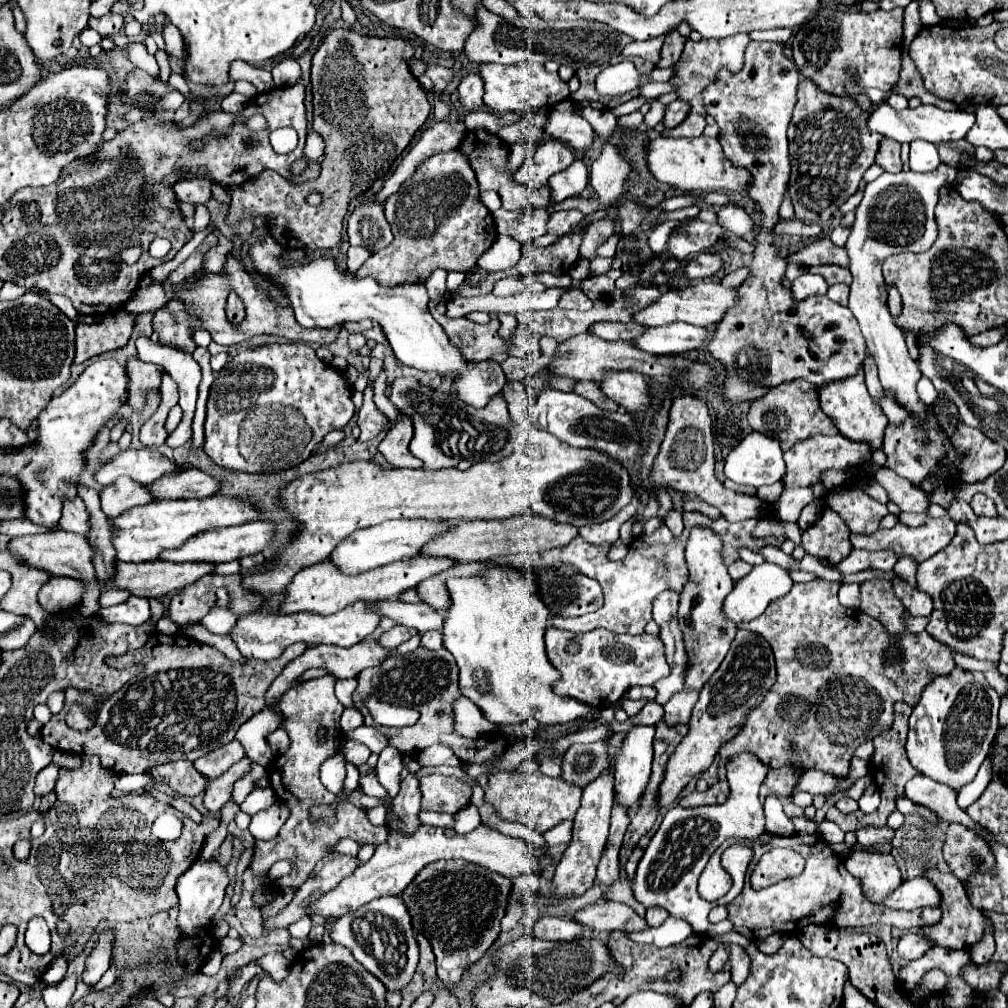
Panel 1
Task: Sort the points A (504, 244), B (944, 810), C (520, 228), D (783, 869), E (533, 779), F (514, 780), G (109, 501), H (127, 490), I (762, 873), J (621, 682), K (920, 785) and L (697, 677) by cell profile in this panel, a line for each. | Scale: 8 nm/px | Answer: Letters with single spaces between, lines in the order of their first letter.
A
B K
C
D I
E F
G H
J
L

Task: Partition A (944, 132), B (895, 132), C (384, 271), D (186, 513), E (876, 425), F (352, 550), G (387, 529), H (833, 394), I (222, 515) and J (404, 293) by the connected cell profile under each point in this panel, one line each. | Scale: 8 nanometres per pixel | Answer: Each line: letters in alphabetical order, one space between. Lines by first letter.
A B
C
D I
E H
F G
J

